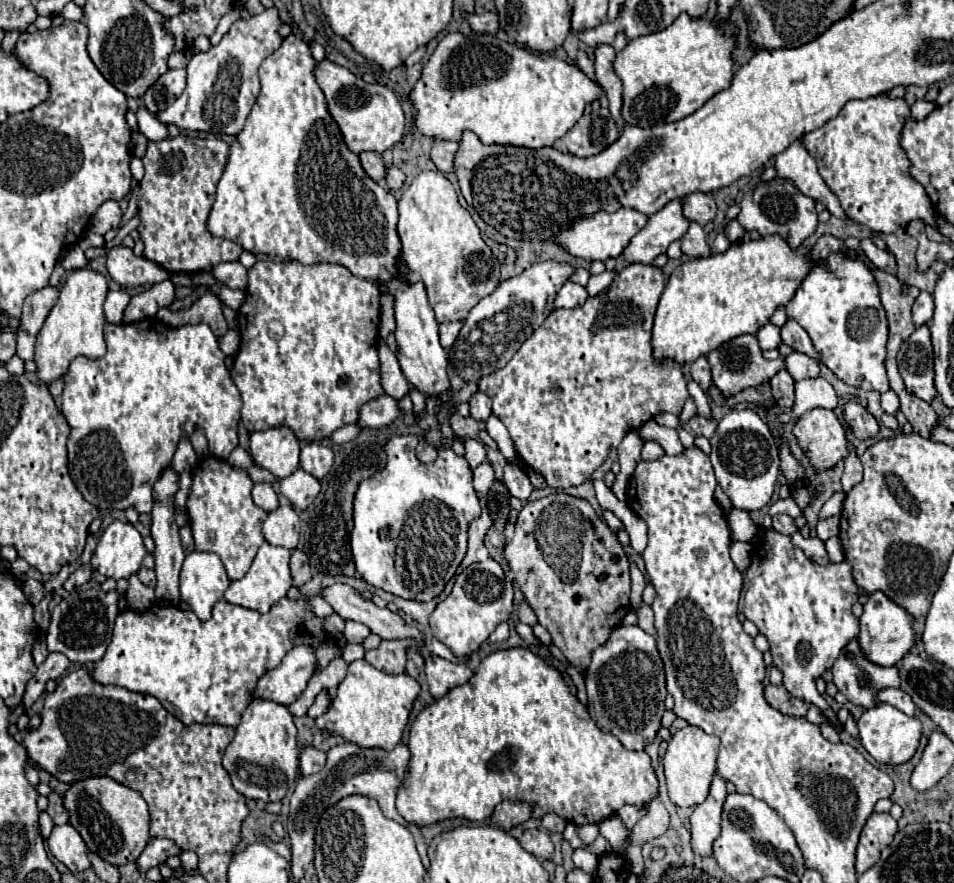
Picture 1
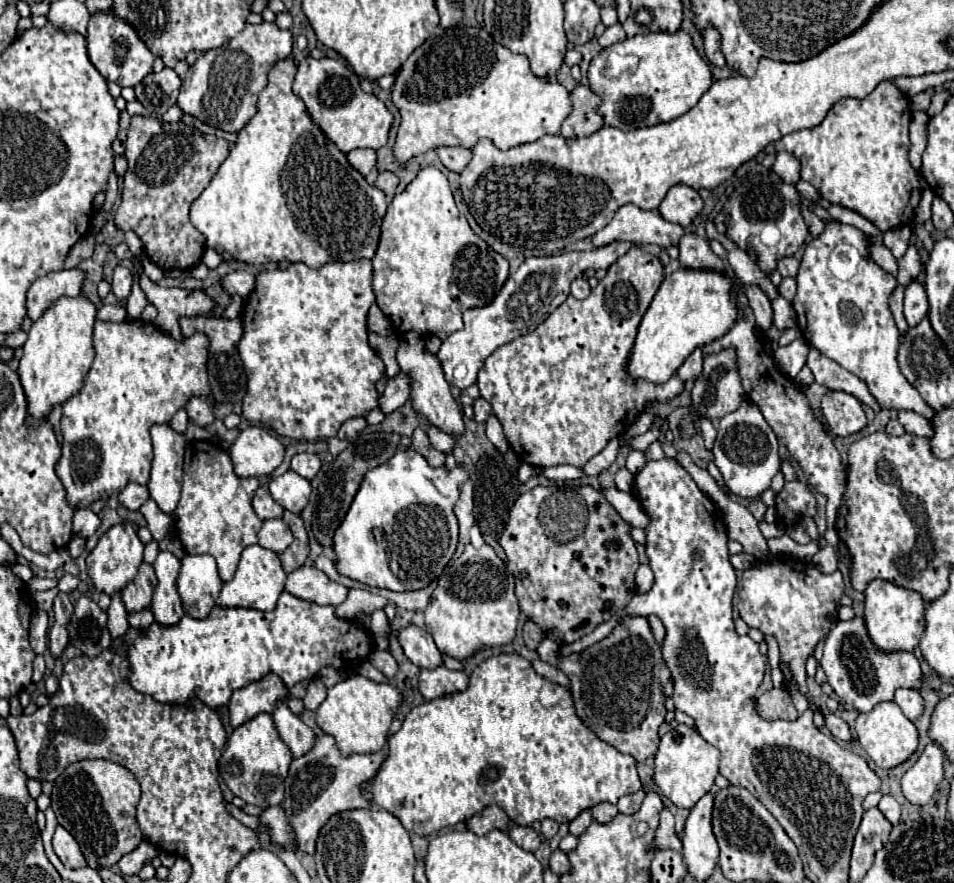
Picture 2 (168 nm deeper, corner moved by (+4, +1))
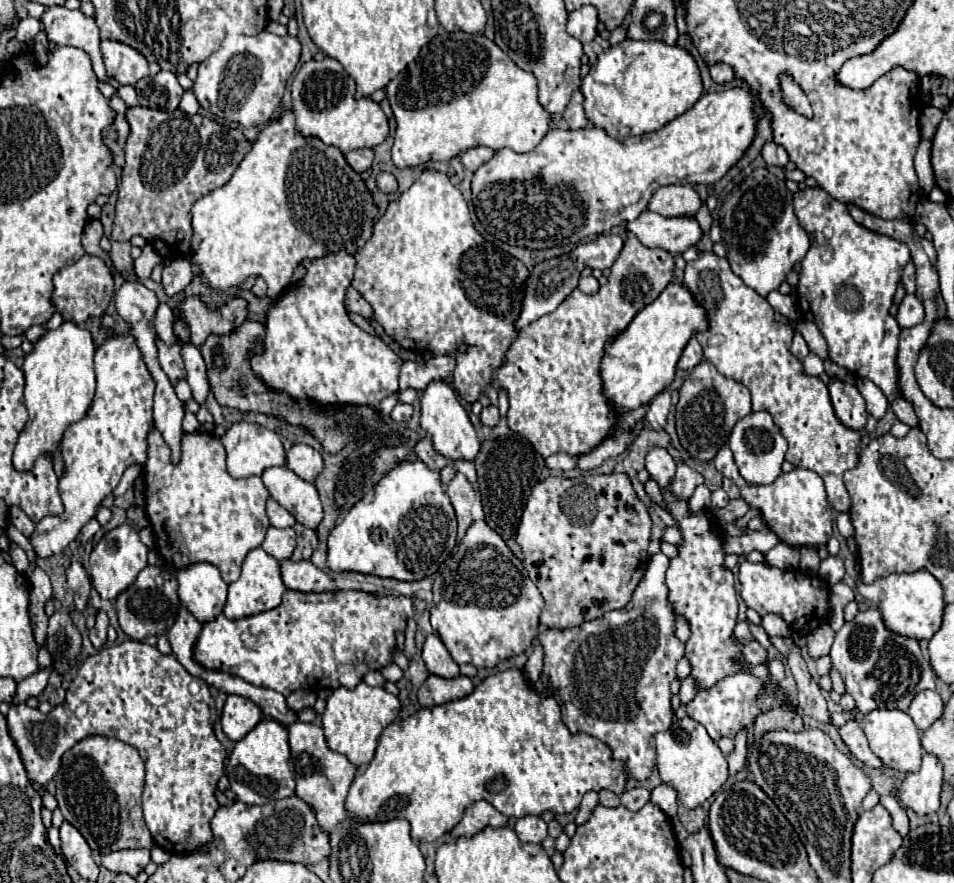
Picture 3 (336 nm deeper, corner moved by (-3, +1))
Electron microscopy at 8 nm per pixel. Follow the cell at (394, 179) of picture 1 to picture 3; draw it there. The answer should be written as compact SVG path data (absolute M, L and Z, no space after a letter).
M380 172L378 178L376 178L376 184L386 194L392 194L392 192L398 190L398 182L396 182L396 178L390 172Z

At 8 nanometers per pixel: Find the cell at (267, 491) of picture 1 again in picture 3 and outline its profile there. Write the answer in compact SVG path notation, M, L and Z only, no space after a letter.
M268 498L268 502L266 502L266 514L268 514L270 524L276 526L276 528L288 528L288 526L296 524L294 516L286 508L282 508L274 498Z

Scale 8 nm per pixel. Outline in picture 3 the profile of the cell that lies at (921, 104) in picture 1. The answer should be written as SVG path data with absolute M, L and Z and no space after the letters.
M922 138L918 152L916 152L916 158L914 158L914 168L916 168L916 174L920 178L920 186L926 194L930 194L936 186L934 184L934 170L932 170L932 164L930 164L930 148L932 148L932 142Z

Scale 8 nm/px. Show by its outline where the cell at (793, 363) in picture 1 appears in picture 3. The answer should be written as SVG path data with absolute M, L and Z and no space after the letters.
M794 334L794 340L792 340L792 346L790 346L790 352L798 358L798 360L804 360L810 350L808 350L808 344L804 342L804 338L800 334Z

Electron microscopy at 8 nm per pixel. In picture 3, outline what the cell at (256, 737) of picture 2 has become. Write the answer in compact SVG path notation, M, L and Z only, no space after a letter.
M264 718L254 730L250 730L242 740L236 742L228 764L226 776L230 780L232 792L244 804L268 804L282 798L294 796L294 778L290 774L290 744L286 738L286 728L272 720Z

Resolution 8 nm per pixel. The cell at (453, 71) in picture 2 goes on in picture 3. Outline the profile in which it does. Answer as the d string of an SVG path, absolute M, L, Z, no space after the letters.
M440 32L436 34L418 54L418 58L406 66L406 70L402 70L396 78L390 80L390 84L386 86L388 92L388 100L396 118L396 136L394 136L394 146L392 146L392 162L398 168L412 168L412 166L420 166L426 164L428 160L450 160L454 156L458 156L460 152L474 148L474 146L488 146L492 150L500 150L500 148L512 148L514 152L530 152L538 146L538 142L542 142L542 138L548 134L550 126L552 126L552 118L550 114L546 114L546 110L542 110L542 104L538 102L538 88L536 88L536 78L534 74L518 68L510 56L500 50L494 40L486 38L484 34L466 34L466 32Z

